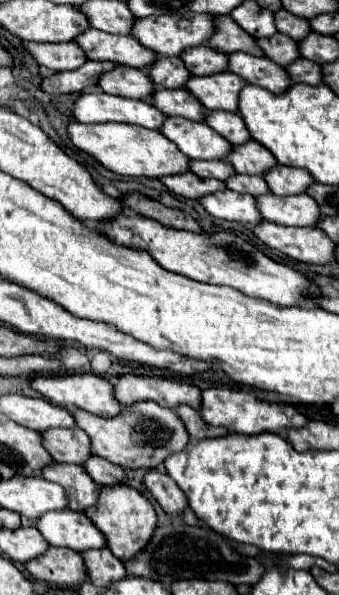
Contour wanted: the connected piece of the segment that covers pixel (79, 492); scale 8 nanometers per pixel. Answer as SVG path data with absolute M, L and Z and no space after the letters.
M56 463L56 465L50 465L48 469L44 469L42 477L64 487L64 491L70 499L72 511L82 513L88 507L96 505L96 501L98 501L100 485L96 485L96 481L92 481L92 477L88 477L84 467L80 467L80 465Z

